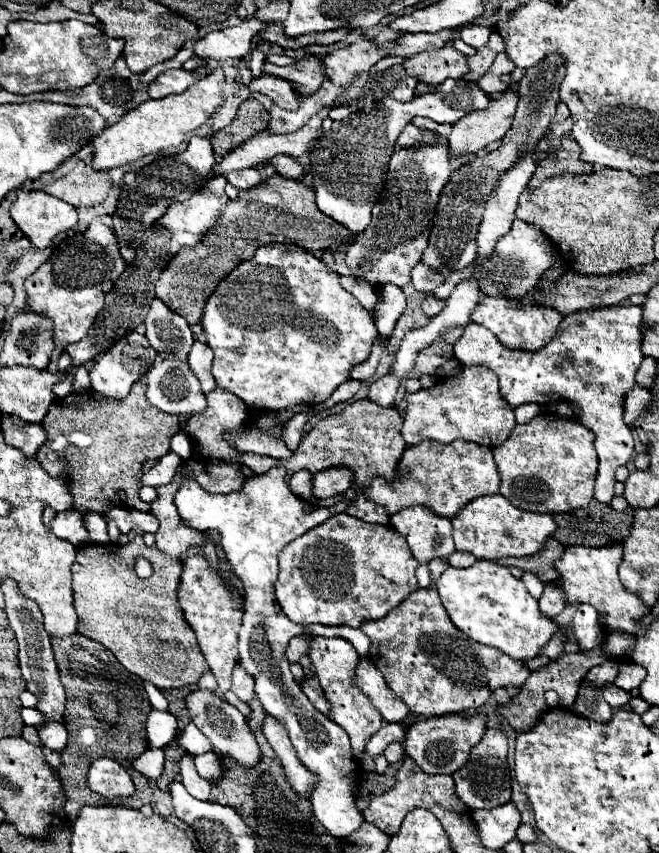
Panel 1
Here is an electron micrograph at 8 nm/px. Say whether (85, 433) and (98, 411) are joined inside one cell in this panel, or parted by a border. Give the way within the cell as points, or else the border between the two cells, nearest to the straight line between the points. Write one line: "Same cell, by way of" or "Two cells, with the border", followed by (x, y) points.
Same cell, by way of (86, 420)

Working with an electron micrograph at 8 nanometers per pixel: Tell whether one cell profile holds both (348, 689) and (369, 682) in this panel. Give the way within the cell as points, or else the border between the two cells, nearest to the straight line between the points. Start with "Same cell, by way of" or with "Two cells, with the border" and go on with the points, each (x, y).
Two cells, with the border (361, 658), (356, 668), (356, 682), (364, 691), (364, 694), (368, 695), (370, 702), (380, 711), (385, 723)

